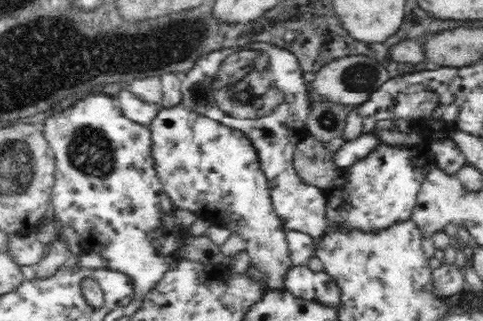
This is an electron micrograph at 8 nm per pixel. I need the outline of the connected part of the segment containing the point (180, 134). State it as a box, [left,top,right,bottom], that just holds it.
[150,104,293,292]

